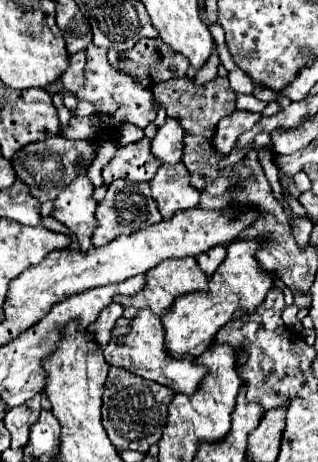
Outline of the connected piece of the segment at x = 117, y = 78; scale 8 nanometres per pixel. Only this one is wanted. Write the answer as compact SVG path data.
M89 43L85 53L87 53L87 65L85 65L87 81L85 81L85 87L79 89L77 99L87 99L95 103L95 109L103 121L103 127L109 129L107 131L109 135L115 135L115 129L119 127L119 123L125 123L125 121L135 123L141 129L145 129L151 121L155 121L157 105L153 103L153 95L149 89L135 83L129 75L113 69L107 61L107 49L101 49Z

